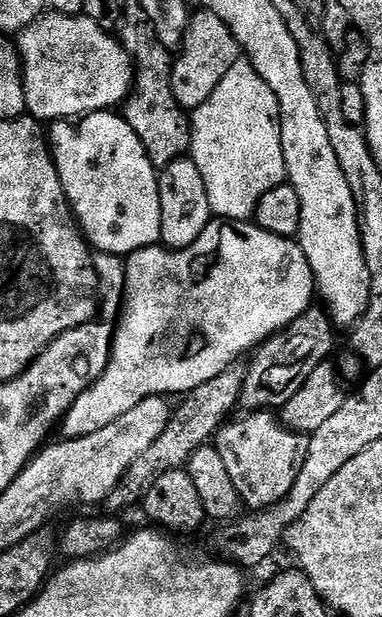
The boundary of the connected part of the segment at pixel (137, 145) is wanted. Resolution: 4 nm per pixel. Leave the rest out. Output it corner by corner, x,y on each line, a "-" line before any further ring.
101,112
85,114
75,124
68,120
51,123
50,149
76,221
84,237
97,251
127,256
161,241
162,208
158,170
146,156
142,140
138,140
134,128
130,128
123,116
116,112

